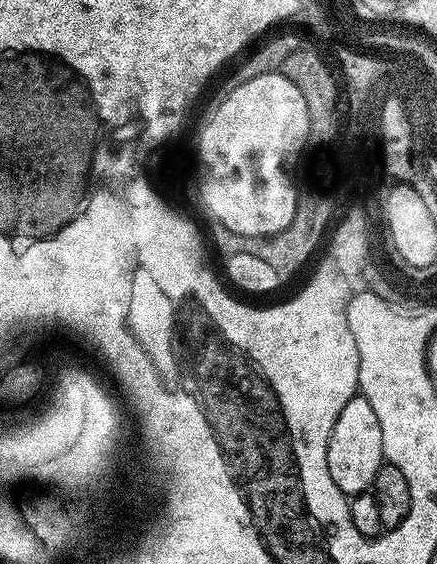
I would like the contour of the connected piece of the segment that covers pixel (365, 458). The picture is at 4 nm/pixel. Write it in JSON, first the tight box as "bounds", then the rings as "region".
{"bounds":[327,395,385,495],"region":[[[362,395],[349,399],[336,419],[332,435],[327,444],[327,462],[329,475],[333,475],[333,483],[348,495],[366,493],[374,486],[378,471],[385,464],[381,424],[377,421],[376,412]]]}

